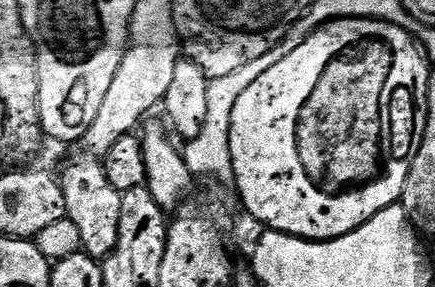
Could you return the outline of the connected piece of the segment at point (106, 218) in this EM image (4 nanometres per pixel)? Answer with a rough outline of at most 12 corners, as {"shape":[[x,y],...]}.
{"shape":[[83,156],[62,173],[67,218],[82,250],[109,258],[123,193],[104,163]]}

